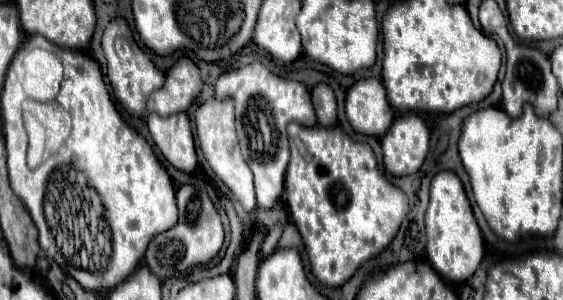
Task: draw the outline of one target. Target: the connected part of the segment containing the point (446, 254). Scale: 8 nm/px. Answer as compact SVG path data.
M443 170L431 182L431 200L425 212L427 258L435 272L447 282L465 282L473 276L483 258L483 238L471 204L455 172Z

